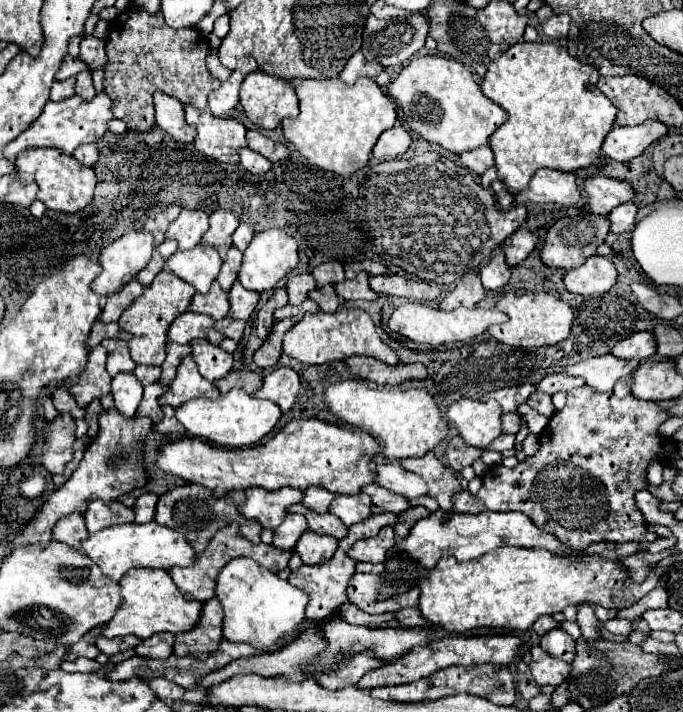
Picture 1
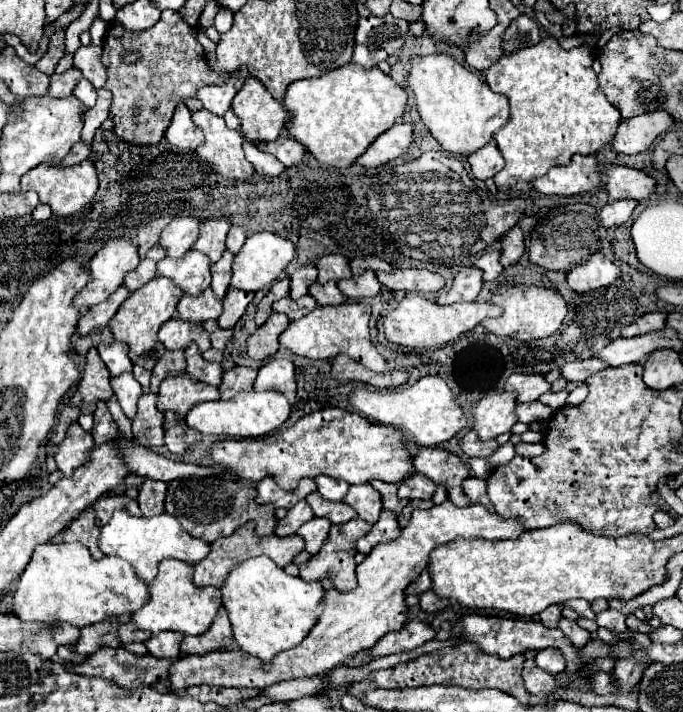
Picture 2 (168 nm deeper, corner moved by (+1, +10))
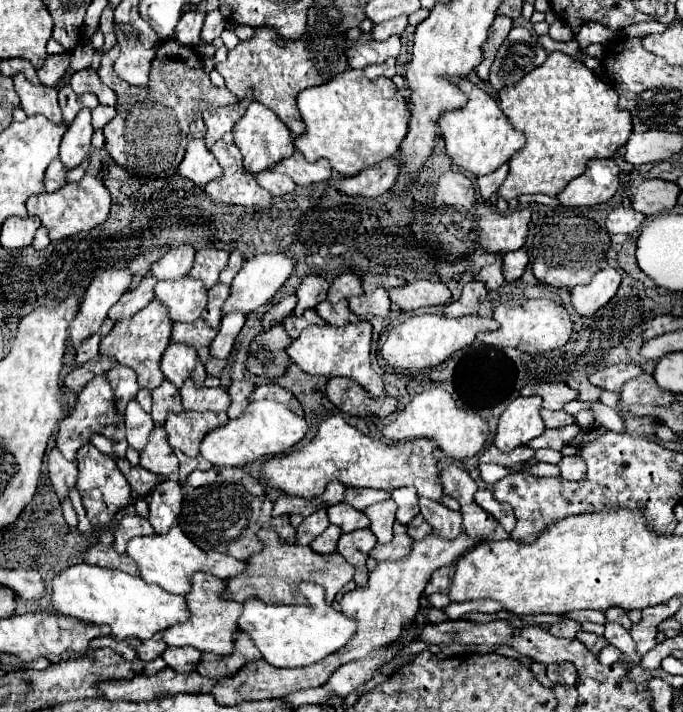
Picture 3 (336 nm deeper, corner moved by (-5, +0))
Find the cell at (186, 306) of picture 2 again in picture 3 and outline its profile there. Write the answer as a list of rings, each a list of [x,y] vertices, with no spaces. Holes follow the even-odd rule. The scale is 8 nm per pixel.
[[[199,318],[197,322],[175,322],[173,324],[173,334],[171,334],[171,340],[173,342],[185,342],[185,344],[191,344],[195,348],[201,348],[201,346],[207,346],[215,340],[215,334],[219,330],[217,328],[211,328],[207,326],[207,322],[203,322],[203,318]]]

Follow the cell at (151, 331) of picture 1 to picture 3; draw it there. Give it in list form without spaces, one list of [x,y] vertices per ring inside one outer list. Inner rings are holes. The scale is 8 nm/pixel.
[[[155,298],[151,304],[147,304],[143,310],[139,310],[135,316],[115,322],[113,330],[101,340],[101,354],[109,354],[117,362],[133,368],[137,372],[139,386],[153,390],[165,380],[163,372],[159,370],[159,362],[161,362],[165,348],[169,346],[171,328],[173,328],[173,322],[171,322],[171,318],[167,318],[167,306],[163,306],[163,302],[159,302]]]

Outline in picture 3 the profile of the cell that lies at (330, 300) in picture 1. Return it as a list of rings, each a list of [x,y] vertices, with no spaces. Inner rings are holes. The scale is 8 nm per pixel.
[[[343,300],[343,302],[337,302],[337,304],[331,304],[331,302],[321,302],[317,308],[317,314],[323,318],[323,320],[327,320],[329,324],[333,324],[333,326],[343,326],[343,324],[347,324],[349,322],[349,318],[351,318],[351,310],[349,310],[349,306],[347,306],[347,300]]]

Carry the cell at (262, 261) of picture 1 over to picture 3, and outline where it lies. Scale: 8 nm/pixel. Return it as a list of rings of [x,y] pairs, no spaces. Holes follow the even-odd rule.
[[[283,252],[257,254],[249,260],[245,260],[243,268],[231,282],[231,294],[223,304],[223,314],[227,314],[227,312],[243,312],[243,314],[255,312],[259,306],[263,306],[267,300],[271,300],[275,296],[275,292],[287,282],[287,278],[293,272],[293,266],[295,266],[293,258],[289,258]]]

